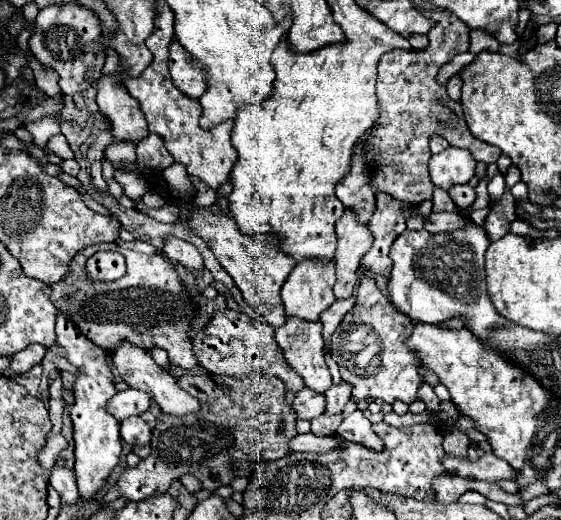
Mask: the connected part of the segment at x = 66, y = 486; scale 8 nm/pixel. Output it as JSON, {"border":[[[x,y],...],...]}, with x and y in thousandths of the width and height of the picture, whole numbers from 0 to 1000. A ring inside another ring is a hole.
{"border":[[[100,896],[89,912],[89,935],[107,946],[111,965],[132,969],[139,962],[139,938],[135,938],[135,915],[128,900]]]}

